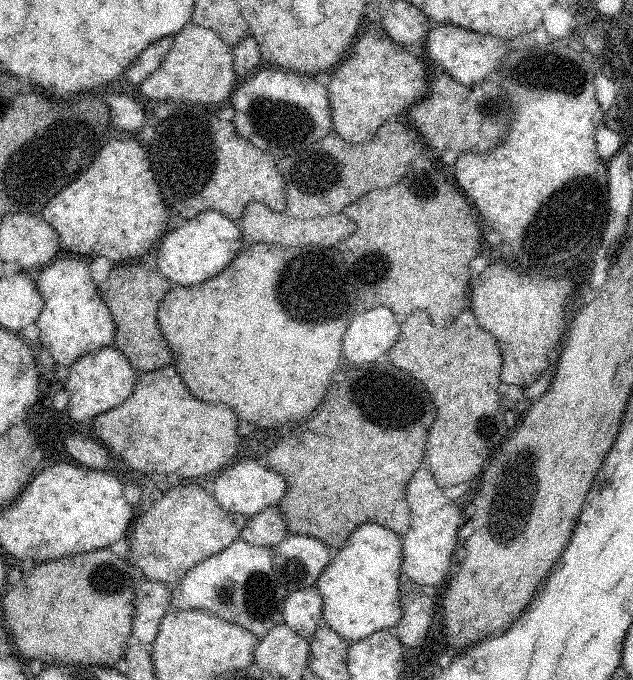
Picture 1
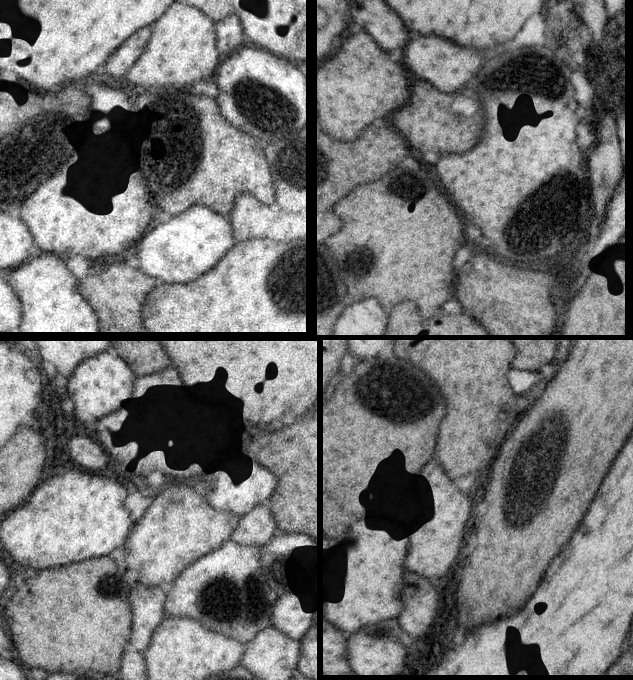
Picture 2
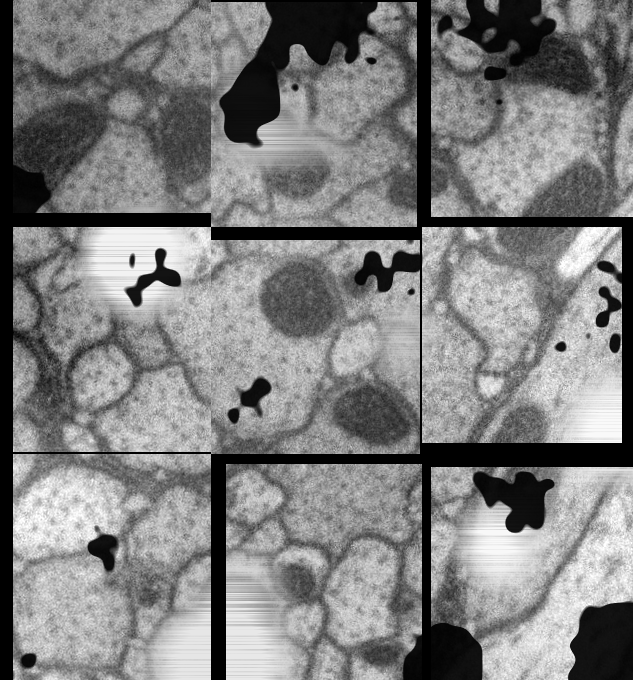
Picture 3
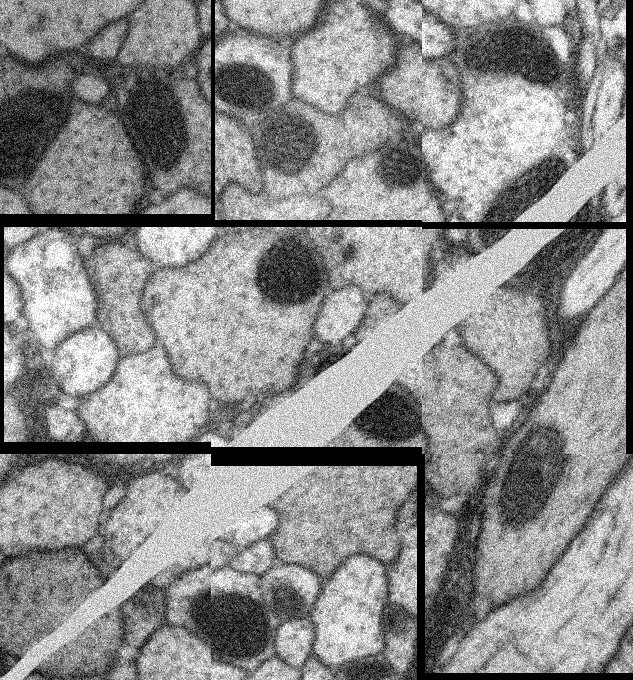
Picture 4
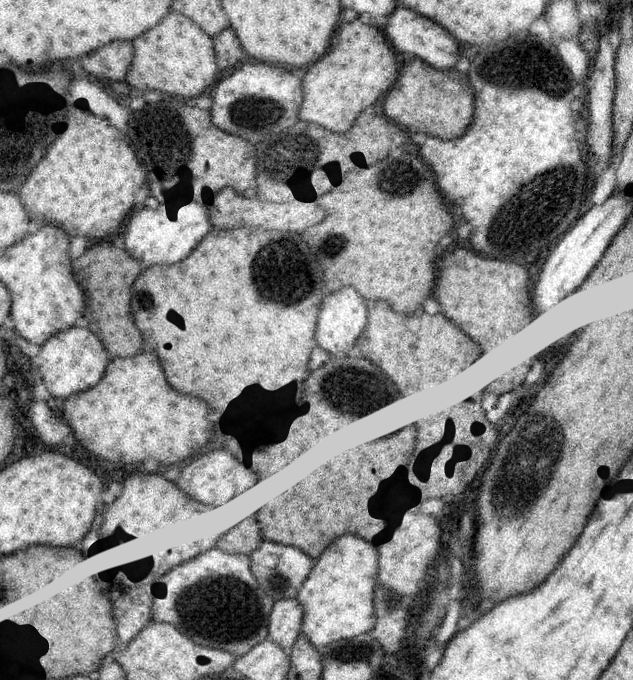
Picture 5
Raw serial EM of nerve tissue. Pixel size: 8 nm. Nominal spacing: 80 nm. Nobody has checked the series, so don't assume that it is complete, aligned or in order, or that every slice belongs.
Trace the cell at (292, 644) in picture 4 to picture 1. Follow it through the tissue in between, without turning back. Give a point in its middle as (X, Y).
(303, 608)

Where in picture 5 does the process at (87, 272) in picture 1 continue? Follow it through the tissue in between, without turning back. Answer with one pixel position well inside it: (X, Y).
(48, 298)

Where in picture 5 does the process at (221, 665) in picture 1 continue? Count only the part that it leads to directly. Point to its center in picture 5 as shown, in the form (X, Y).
(161, 663)

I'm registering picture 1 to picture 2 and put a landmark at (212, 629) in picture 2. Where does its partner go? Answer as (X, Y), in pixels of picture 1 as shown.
(216, 624)

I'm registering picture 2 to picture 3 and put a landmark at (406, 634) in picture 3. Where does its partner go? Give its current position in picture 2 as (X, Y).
(402, 615)

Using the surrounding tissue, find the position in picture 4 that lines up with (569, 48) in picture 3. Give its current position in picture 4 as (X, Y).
(539, 38)

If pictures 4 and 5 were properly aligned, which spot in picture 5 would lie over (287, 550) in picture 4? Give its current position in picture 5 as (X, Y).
(279, 529)

